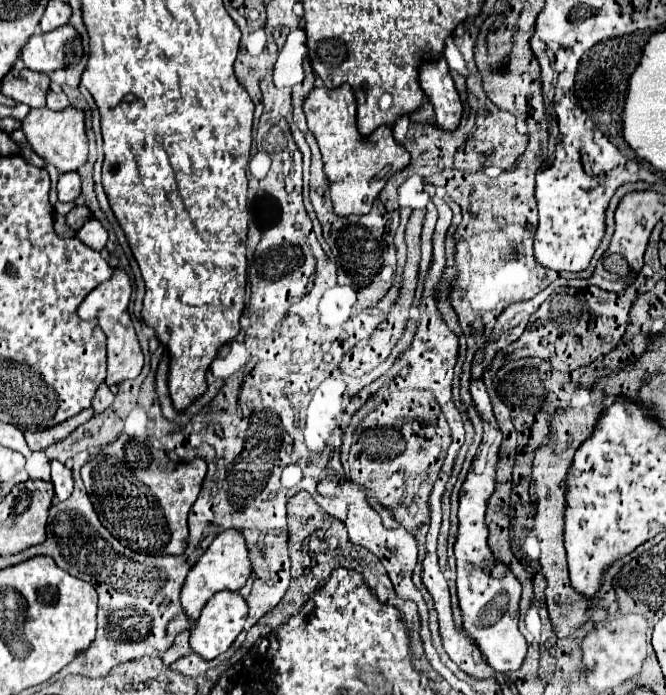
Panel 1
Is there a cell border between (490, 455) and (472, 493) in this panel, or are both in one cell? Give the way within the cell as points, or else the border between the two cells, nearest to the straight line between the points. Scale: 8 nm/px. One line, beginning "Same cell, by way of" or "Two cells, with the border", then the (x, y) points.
Same cell, by way of (487, 475)

